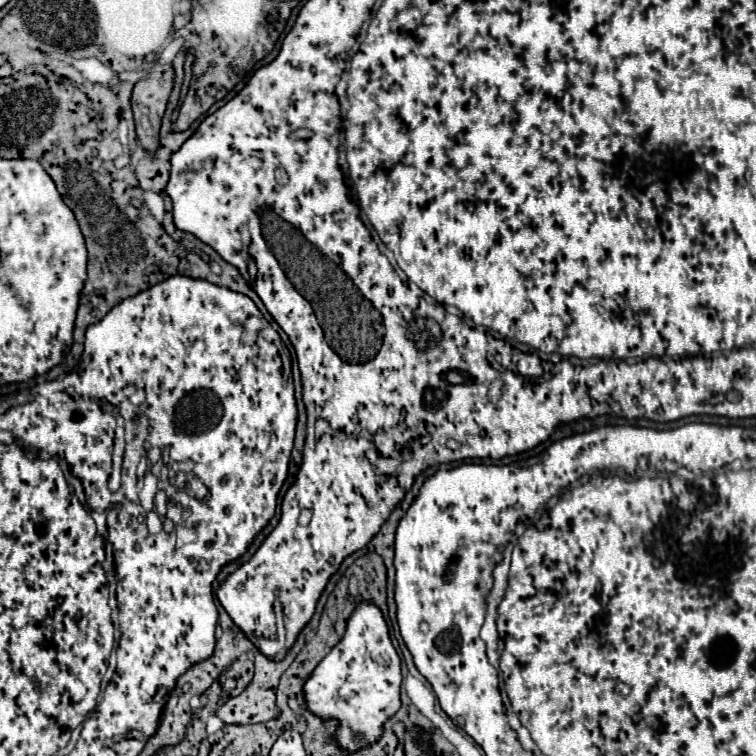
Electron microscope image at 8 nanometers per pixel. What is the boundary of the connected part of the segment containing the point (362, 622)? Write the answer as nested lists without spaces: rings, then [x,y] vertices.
[[[362,602],[348,620],[344,638],[306,678],[302,692],[308,710],[320,720],[338,720],[332,736],[334,744],[348,754],[376,744],[382,738],[384,722],[401,707],[401,659],[398,658],[382,612],[368,602]]]

